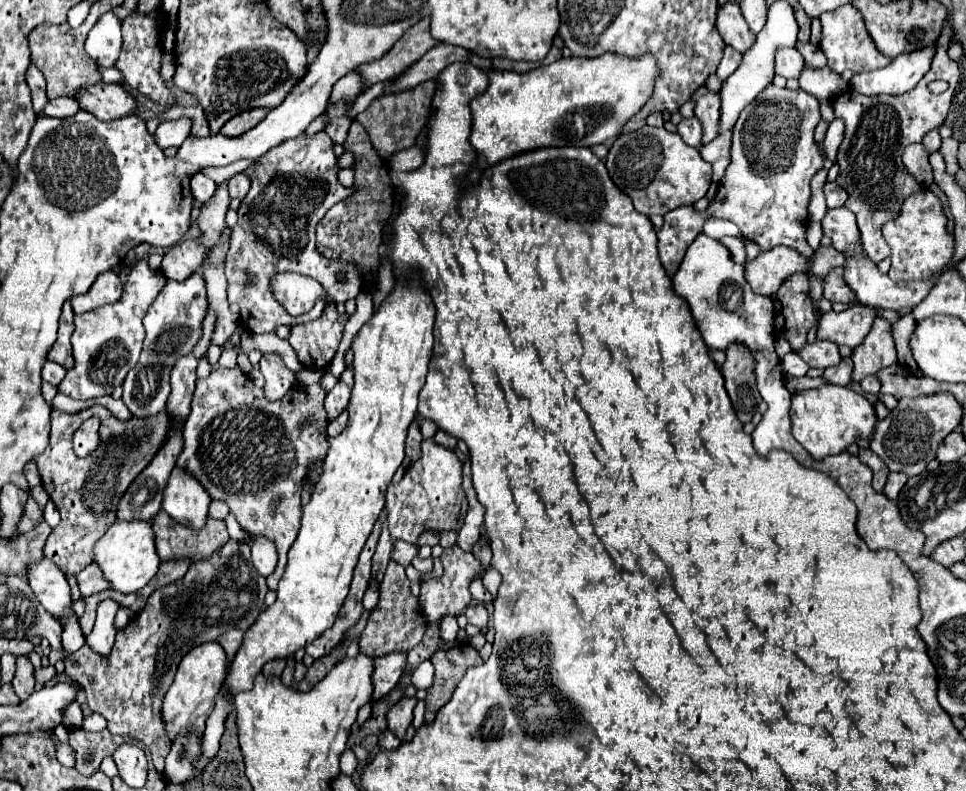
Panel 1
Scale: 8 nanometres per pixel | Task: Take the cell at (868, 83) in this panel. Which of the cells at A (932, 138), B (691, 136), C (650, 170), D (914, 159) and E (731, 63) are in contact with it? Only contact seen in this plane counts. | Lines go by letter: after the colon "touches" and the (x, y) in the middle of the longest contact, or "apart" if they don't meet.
A: apart
B: apart
C: apart
D: apart
E: apart

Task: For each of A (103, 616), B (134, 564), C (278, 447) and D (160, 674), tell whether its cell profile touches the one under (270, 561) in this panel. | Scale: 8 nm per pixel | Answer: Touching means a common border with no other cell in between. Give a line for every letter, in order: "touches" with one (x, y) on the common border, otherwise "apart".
A: apart
B: apart
C: touches (275, 548)
D: touches (252, 561)

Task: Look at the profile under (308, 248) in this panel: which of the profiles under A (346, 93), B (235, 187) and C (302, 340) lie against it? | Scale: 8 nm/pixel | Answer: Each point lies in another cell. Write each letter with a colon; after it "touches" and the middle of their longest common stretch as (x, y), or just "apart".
A: touches (328, 136)
B: touches (249, 185)
C: touches (319, 316)

